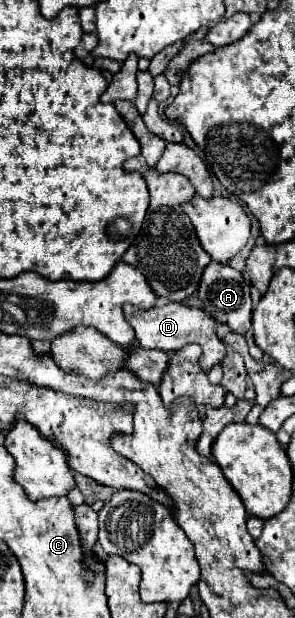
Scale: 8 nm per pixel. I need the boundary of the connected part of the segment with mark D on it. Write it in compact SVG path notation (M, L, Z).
M166 303L162 307L152 307L148 311L140 311L132 305L124 305L126 321L134 327L136 339L144 349L162 349L162 351L178 351L184 345L198 343L202 347L200 367L202 371L210 371L214 365L220 365L226 357L224 341L216 335L216 321L206 315L198 307L188 307L184 303Z

